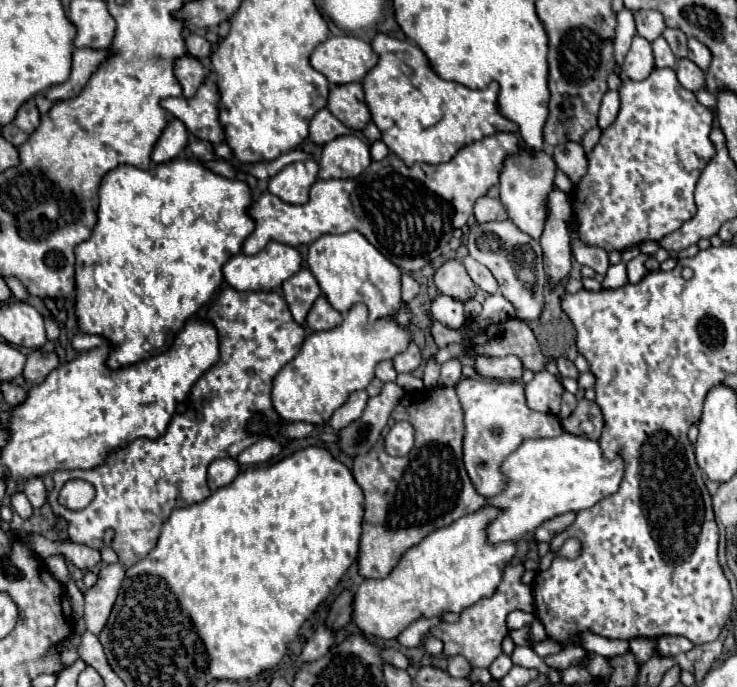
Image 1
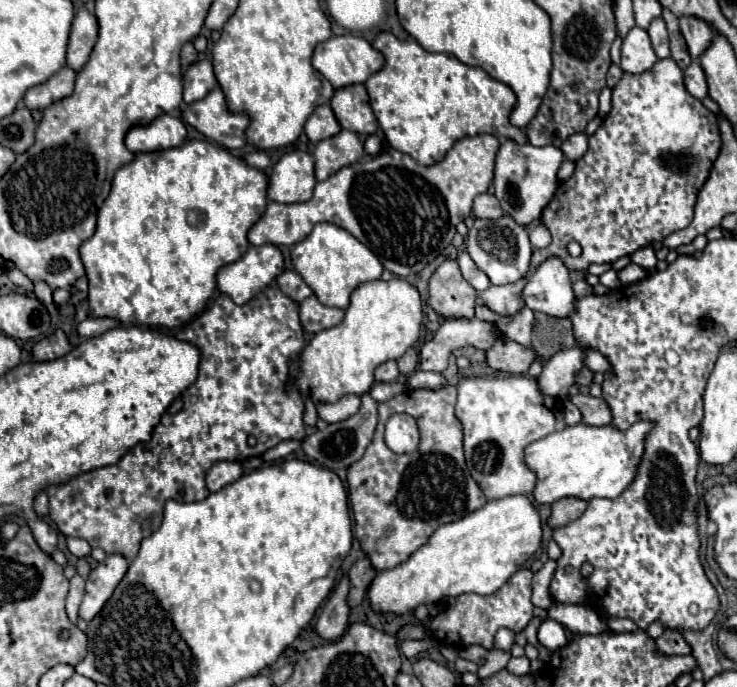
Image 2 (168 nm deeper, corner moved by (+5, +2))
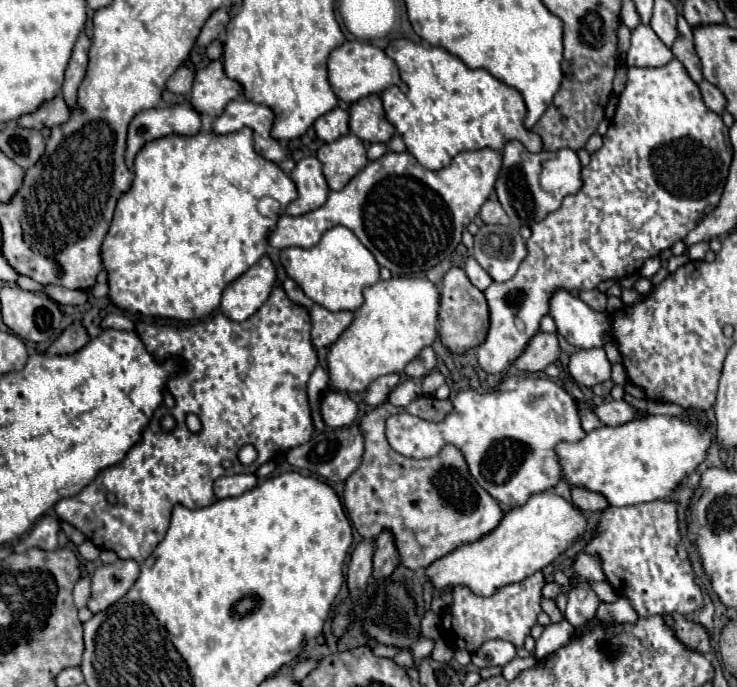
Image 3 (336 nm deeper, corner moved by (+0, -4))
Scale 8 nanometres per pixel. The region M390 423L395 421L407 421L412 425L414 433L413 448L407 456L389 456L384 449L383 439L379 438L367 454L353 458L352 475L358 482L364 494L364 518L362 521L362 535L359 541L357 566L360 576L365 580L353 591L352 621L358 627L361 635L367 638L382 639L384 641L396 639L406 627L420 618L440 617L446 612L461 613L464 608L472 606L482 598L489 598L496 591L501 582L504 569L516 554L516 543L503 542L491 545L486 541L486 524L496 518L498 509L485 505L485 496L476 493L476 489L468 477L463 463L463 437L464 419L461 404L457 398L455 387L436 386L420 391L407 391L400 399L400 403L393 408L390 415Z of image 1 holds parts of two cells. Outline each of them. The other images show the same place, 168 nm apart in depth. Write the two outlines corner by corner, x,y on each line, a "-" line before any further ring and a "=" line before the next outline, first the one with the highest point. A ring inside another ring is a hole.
436,386
420,391
407,391
393,408
390,423
407,421
414,433
413,448
407,456
389,456
379,438
367,454
353,458
352,475
364,494
364,518
359,541
357,566
364,579
387,578
404,552
416,546
434,530
473,514
484,507
485,496
476,493
463,463
464,419
455,387
=
487,505
438,528
425,536
416,546
412,546
400,557
400,561
387,578
365,579
355,591
352,601
352,621
361,635
384,641
396,639
406,627
420,618
440,617
446,612
461,613
464,608
472,606
482,598
489,598
501,582
504,569
516,554
516,543
503,542
491,545
486,541
486,524
496,518
498,509

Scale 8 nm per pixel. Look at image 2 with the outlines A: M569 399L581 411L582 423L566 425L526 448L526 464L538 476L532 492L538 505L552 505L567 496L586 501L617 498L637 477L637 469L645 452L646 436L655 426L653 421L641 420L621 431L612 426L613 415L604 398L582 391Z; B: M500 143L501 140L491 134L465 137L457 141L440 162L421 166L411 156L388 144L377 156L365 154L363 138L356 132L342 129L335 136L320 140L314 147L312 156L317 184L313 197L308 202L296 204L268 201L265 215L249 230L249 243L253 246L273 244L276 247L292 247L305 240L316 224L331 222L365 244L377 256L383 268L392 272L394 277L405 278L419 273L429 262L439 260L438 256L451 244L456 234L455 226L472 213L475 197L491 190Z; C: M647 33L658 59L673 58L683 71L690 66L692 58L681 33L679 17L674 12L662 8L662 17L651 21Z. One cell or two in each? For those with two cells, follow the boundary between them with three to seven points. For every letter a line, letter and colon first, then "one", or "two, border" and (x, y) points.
A: two, border (582, 423), (589, 423), (591, 425), (610, 424)
B: two, border (365, 154), (359, 159), (341, 167), (324, 180), (317, 181)
C: two, border (662, 16), (667, 31), (670, 56)

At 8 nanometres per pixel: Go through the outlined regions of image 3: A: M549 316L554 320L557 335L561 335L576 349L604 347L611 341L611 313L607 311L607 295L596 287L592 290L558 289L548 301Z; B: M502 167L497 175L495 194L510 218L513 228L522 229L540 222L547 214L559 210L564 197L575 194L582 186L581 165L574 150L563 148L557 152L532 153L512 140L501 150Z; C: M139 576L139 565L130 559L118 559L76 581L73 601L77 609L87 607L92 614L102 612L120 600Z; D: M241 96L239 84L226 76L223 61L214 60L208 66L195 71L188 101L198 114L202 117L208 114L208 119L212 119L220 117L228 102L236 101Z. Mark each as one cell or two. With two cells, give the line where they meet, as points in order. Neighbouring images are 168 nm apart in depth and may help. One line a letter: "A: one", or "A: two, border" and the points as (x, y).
A: two, border (576, 292), (588, 306), (597, 311), (606, 311)
B: one
C: two, border (90, 576), (90, 595), (87, 599), (87, 606)
D: one

